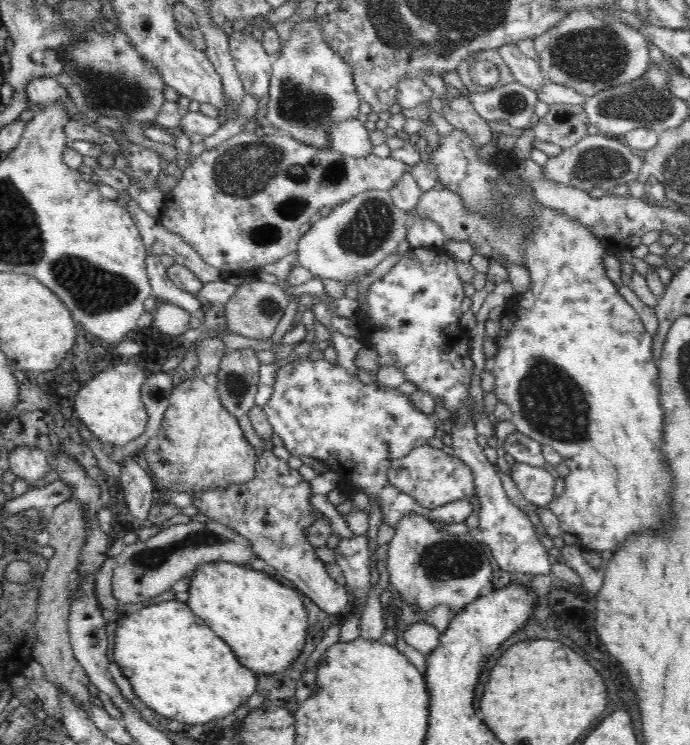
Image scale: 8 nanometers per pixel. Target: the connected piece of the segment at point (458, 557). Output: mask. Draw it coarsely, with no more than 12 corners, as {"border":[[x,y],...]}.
{"border":[[420,514],[396,523],[390,588],[423,616],[478,600],[492,559]]}

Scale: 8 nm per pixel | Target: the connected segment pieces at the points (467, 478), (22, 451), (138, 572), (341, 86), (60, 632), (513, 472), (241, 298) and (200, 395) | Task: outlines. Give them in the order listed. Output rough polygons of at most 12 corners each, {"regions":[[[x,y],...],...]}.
{"regions":[[[429,444],[393,460],[394,488],[436,508],[475,494],[472,469]],[[20,445],[10,453],[9,471],[29,488],[50,470],[48,453]],[[189,521],[124,546],[111,589],[150,601],[211,562],[246,562],[252,543]],[[322,11],[273,58],[266,118],[330,150],[359,116],[348,64],[322,36]],[[73,498],[49,509],[32,658],[89,714],[74,655],[68,580],[89,520]],[[516,461],[508,473],[537,507],[553,500],[556,475]],[[265,277],[225,304],[230,333],[270,338],[289,297]],[[216,386],[174,387],[141,456],[158,489],[252,480],[259,459]]]}

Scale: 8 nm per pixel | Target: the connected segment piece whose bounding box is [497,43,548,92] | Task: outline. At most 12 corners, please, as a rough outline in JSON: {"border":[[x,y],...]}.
{"border":[[516,43],[497,48],[518,83],[537,90],[548,81],[537,59]]}

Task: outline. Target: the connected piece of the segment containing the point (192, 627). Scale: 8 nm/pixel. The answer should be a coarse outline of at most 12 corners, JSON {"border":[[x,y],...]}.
{"border":[[175,599],[124,616],[115,663],[162,716],[206,724],[256,674]]}

